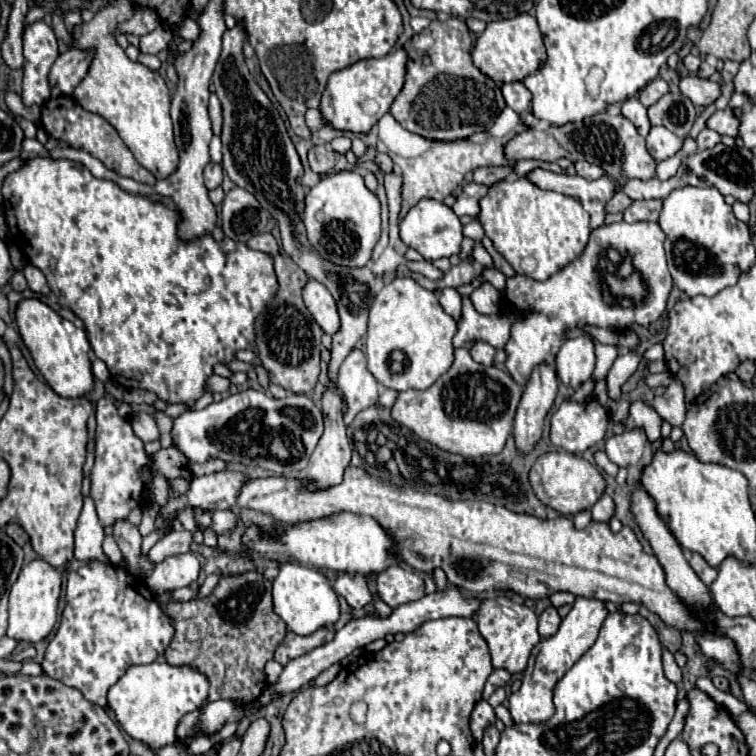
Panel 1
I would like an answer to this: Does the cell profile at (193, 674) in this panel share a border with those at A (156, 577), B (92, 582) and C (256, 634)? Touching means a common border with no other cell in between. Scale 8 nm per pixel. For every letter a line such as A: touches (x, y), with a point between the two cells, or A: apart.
A: apart
B: touches (123, 674)
C: touches (195, 668)

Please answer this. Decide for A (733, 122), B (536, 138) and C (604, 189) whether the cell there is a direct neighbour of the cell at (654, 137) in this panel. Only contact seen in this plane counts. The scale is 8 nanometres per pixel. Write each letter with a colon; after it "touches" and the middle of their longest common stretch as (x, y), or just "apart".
A: apart
B: touches (649, 151)
C: apart

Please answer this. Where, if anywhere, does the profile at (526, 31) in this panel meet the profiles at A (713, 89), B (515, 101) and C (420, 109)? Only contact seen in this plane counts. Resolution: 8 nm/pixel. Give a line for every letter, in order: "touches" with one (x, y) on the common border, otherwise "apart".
A: apart
B: touches (511, 82)
C: touches (483, 72)

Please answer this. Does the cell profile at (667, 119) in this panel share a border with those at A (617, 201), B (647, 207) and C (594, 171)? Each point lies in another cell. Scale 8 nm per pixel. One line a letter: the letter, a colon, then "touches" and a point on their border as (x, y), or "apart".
A: apart
B: apart
C: apart

